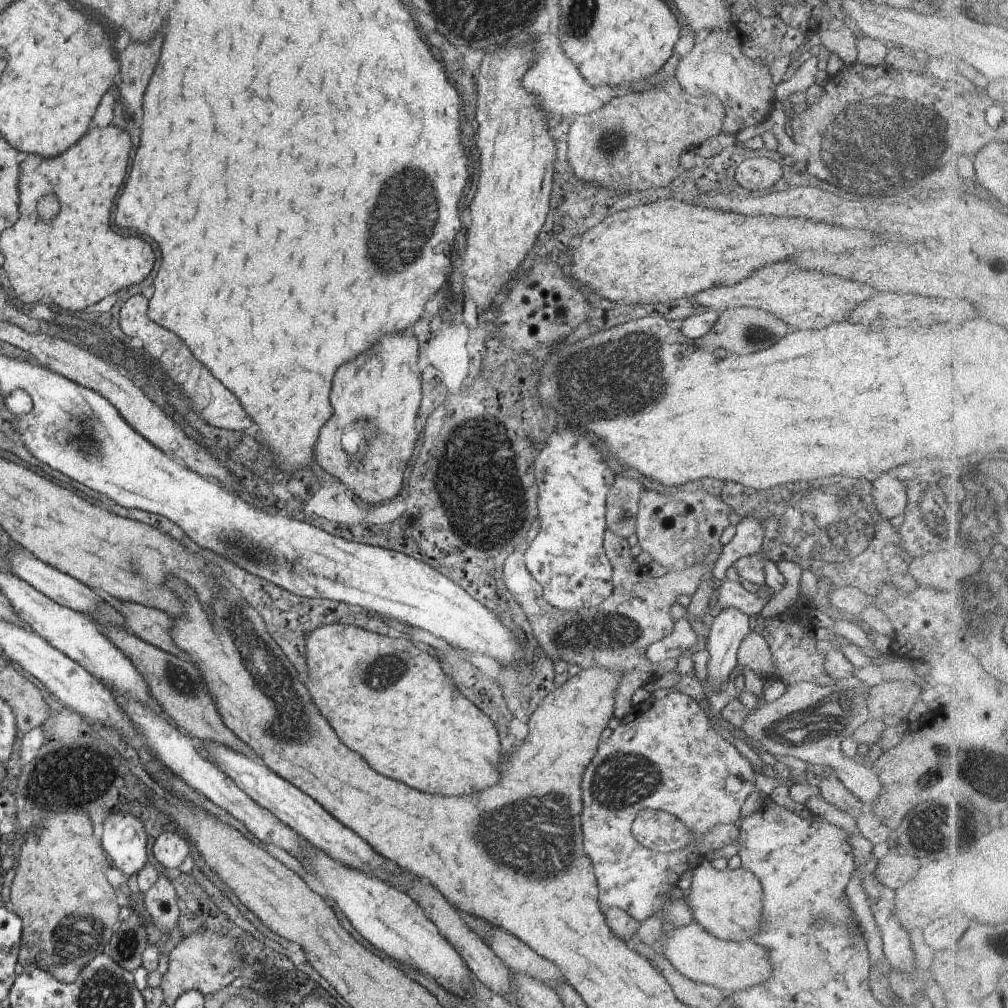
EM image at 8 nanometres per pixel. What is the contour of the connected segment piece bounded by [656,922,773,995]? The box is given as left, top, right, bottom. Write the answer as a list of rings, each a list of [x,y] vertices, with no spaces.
[[[692,922],[672,934],[658,938],[656,945],[660,954],[684,977],[699,983],[718,987],[724,993],[747,991],[758,984],[766,983],[773,976],[770,952],[754,941],[725,941],[716,938],[700,923]]]

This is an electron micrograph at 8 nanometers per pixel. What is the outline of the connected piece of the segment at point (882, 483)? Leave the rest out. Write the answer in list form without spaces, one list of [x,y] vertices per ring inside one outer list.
[[[884,472],[872,479],[871,495],[877,512],[884,518],[894,518],[906,508],[906,488],[892,472]]]

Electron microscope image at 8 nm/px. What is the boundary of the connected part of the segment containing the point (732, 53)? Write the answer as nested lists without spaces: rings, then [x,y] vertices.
[[[714,29],[701,36],[699,43],[695,43],[689,52],[680,57],[675,75],[678,82],[688,92],[694,95],[712,93],[725,104],[726,112],[722,132],[726,134],[738,134],[746,127],[758,124],[773,105],[774,84],[768,68],[762,62],[756,62],[756,60],[744,55],[740,50],[740,43],[735,34],[726,32],[724,29]]]

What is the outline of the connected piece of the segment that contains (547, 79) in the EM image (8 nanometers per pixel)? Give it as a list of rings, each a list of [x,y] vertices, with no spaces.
[[[544,31],[542,36],[530,34],[530,40],[535,46],[535,62],[524,75],[522,84],[527,91],[539,98],[539,104],[548,112],[562,112],[562,114],[590,114],[594,110],[600,110],[615,95],[622,92],[620,87],[612,85],[591,85],[578,70],[574,61],[567,56],[562,44],[558,42],[558,36]]]

